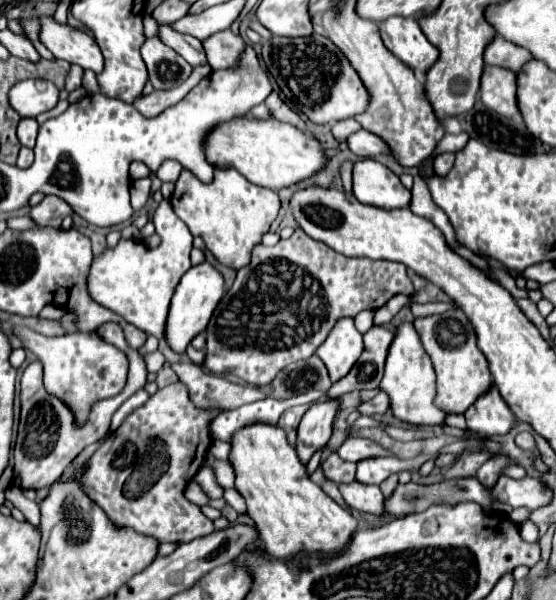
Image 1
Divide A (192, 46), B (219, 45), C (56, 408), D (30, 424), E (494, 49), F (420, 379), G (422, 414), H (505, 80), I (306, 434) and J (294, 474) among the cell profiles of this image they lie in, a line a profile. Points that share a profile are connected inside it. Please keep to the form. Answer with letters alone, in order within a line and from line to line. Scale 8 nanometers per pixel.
A
B
C D
E
F G
H
I
J

